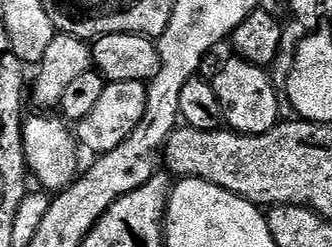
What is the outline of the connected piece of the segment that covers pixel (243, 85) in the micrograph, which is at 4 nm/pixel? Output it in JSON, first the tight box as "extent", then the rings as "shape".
{"extent":[211,57,283,135],"shape":[[[240,57],[232,58],[211,76],[217,111],[225,118],[224,126],[228,130],[237,131],[240,135],[267,133],[283,119],[283,99],[279,94],[278,84],[274,83],[272,74],[266,68],[247,63]]]}

